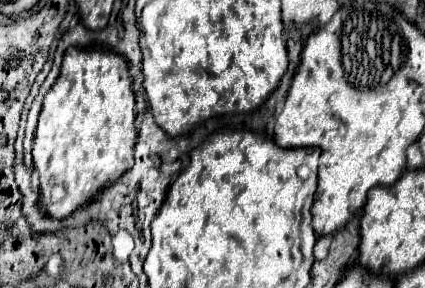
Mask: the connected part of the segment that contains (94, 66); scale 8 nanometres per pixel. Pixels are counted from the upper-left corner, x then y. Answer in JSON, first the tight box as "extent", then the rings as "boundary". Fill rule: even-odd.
{"extent":[32,48,136,220],"boundary":[[[68,48],[60,76],[44,96],[32,148],[46,214],[58,220],[70,216],[132,166],[136,144],[134,122],[136,102],[126,58],[110,50]]]}

